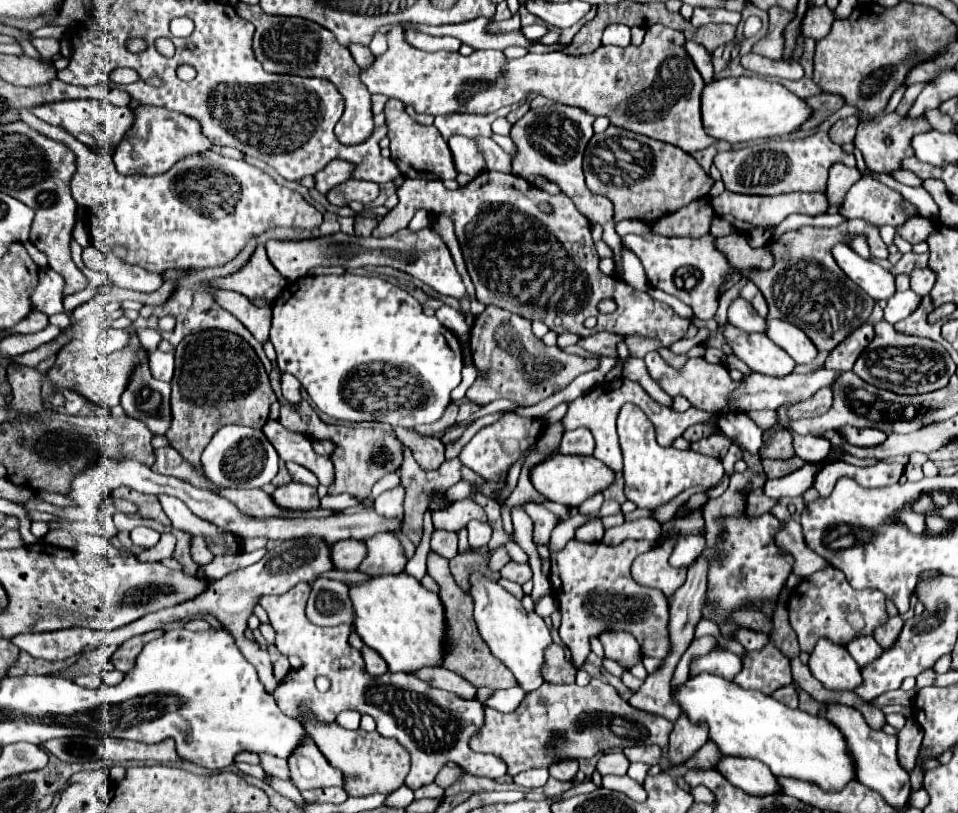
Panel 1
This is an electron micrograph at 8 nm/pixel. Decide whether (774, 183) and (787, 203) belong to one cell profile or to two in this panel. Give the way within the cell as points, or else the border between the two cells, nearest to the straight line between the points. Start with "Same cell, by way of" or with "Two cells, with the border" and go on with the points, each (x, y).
Two cells, with the border (726, 190), (740, 194), (762, 196), (777, 196), (792, 192), (811, 194), (825, 192)

